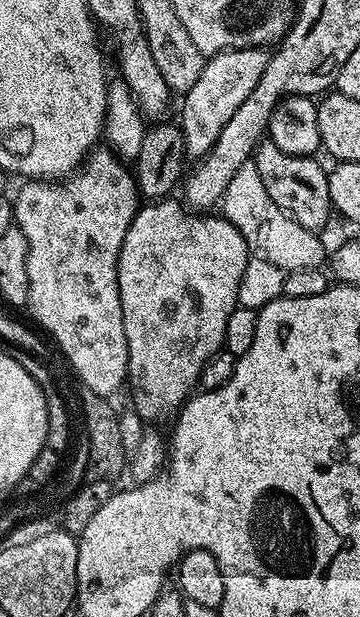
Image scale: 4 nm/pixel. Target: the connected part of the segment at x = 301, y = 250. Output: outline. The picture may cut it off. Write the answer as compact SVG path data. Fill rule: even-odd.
M253 162L240 166L240 170L236 170L236 175L232 177L232 182L228 182L228 190L224 190L220 201L220 212L232 222L232 226L236 226L236 230L240 230L240 234L244 234L244 242L248 246L248 266L244 270L238 295L240 308L255 310L262 308L282 295L288 274L296 274L296 270L305 268L322 268L327 259L328 252L322 249L322 244L318 241L319 237L296 223L287 212L280 210L280 206L276 206L276 202L272 202L272 198L268 198L268 190L264 190L264 182L260 182Z

